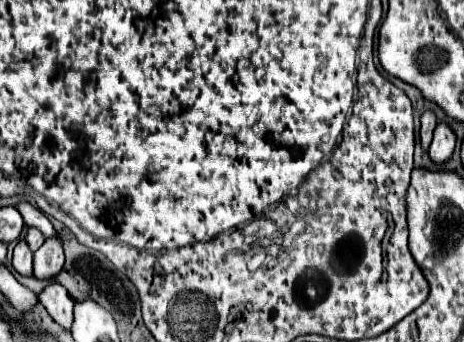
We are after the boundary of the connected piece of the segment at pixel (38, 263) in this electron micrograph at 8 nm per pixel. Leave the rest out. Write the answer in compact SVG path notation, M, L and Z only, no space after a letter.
M51 236L33 254L33 274L39 280L51 280L63 268L63 246L59 236Z

